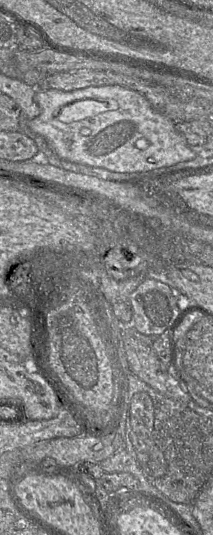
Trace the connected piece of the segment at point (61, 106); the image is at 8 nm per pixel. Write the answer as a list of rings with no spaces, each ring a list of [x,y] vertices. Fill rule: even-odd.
[[[105,85],[72,91],[36,89],[36,102],[40,114],[29,121],[29,128],[43,136],[62,159],[118,173],[150,173],[196,157],[172,119],[155,110],[140,92],[124,86]]]

